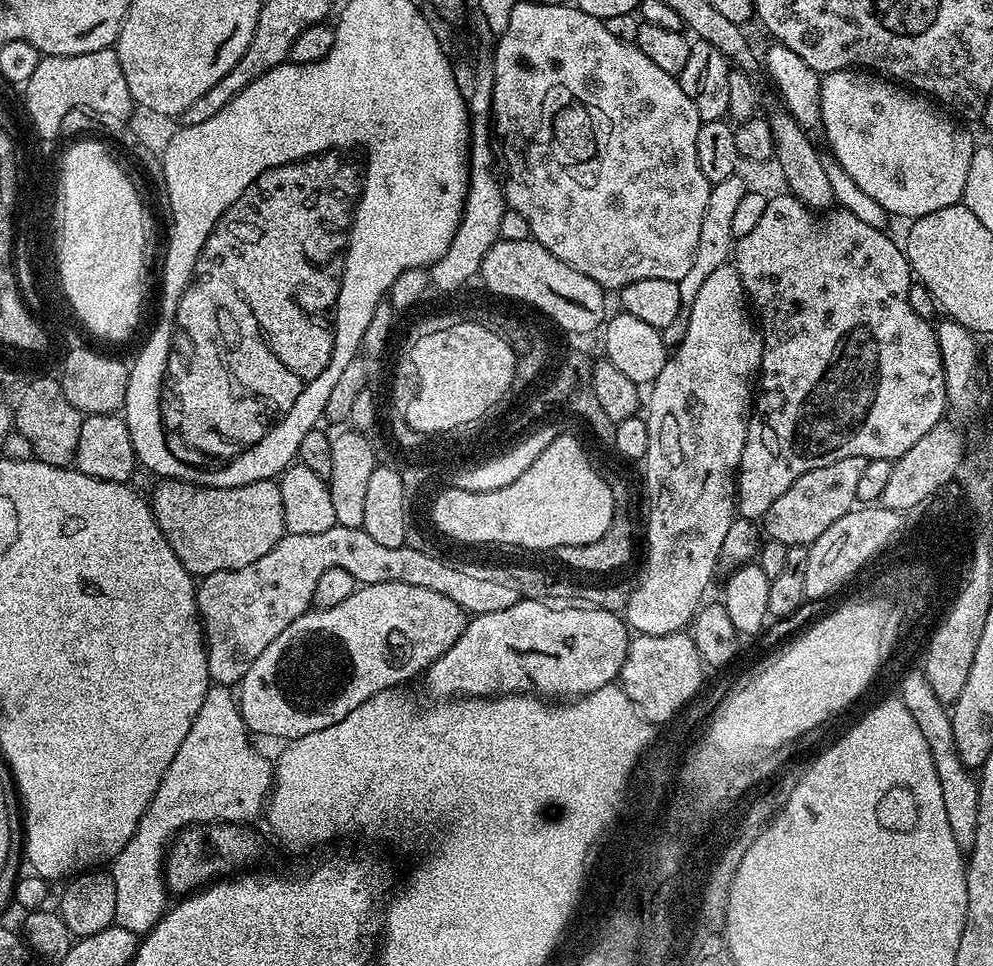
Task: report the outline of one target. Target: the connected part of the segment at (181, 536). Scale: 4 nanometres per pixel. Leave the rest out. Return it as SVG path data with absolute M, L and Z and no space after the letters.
M161 479L150 495L150 507L158 522L158 530L166 538L170 550L194 578L203 578L222 570L238 570L258 562L286 534L282 514L282 494L275 479L250 482L233 488L206 488L202 484L188 484L185 480Z

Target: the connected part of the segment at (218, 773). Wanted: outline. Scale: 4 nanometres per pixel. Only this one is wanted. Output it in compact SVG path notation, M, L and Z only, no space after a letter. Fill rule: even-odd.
M212 684L206 698L202 698L198 714L194 714L194 722L182 741L182 746L178 746L178 754L174 754L174 762L166 766L166 774L162 774L162 782L147 810L143 812L130 842L109 865L108 871L115 888L114 914L117 927L130 930L137 936L144 936L152 931L164 915L168 906L168 892L163 881L164 858L168 845L178 831L192 824L248 824L259 813L263 813L271 795L274 768L271 761L267 761L252 746L250 739L251 735L241 718L233 689L223 684Z

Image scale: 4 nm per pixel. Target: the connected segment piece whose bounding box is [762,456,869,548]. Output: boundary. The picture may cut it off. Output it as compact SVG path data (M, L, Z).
M861 456L838 458L838 462L830 462L830 466L818 466L818 470L802 474L802 478L795 480L790 490L781 494L774 506L766 510L762 518L762 528L767 539L782 542L789 548L799 548L810 546L815 540L822 538L822 534L826 534L826 530L830 530L830 526L834 526L838 518L857 507L858 482L868 461Z

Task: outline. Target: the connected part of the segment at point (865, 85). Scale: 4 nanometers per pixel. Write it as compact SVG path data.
M843 68L823 73L820 81L820 128L828 139L827 151L842 165L846 174L850 174L850 178L854 178L854 182L858 182L858 186L862 186L862 190L866 190L866 194L893 217L917 218L961 203L966 174L970 174L970 162L977 145L972 144L971 134L955 122L931 99L868 70Z

